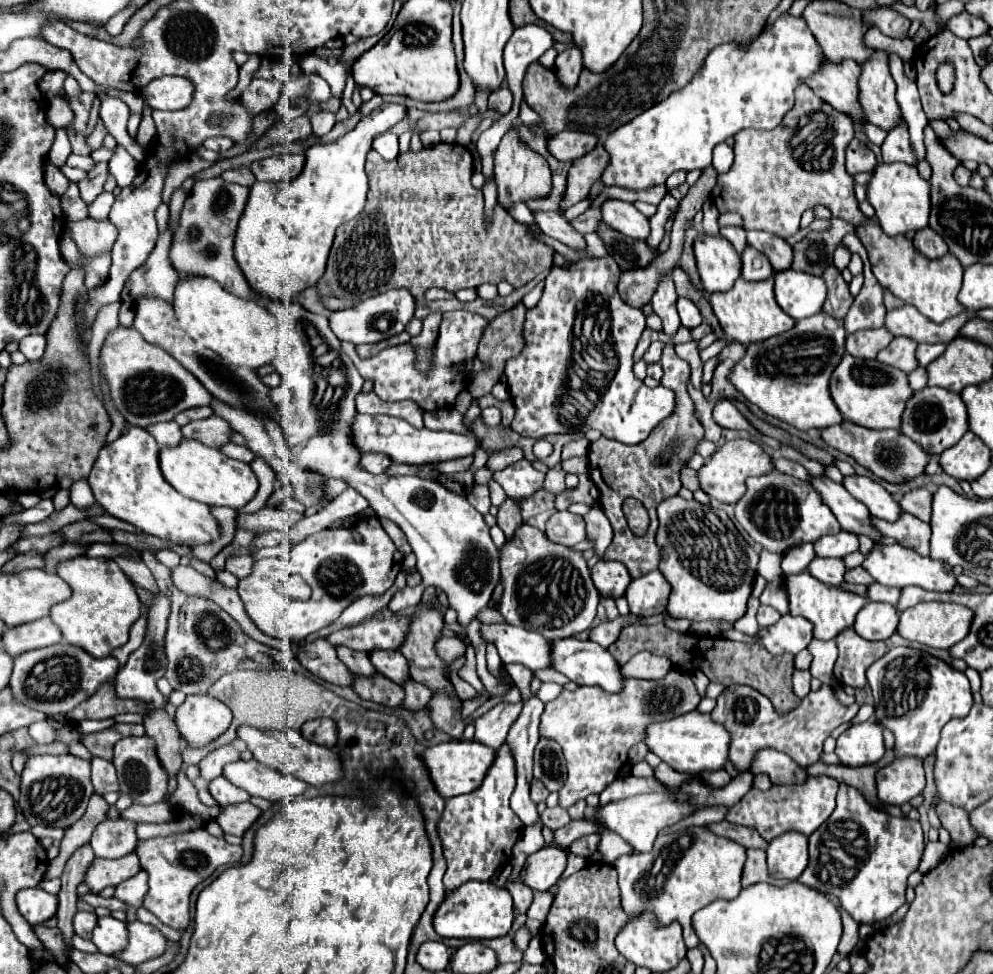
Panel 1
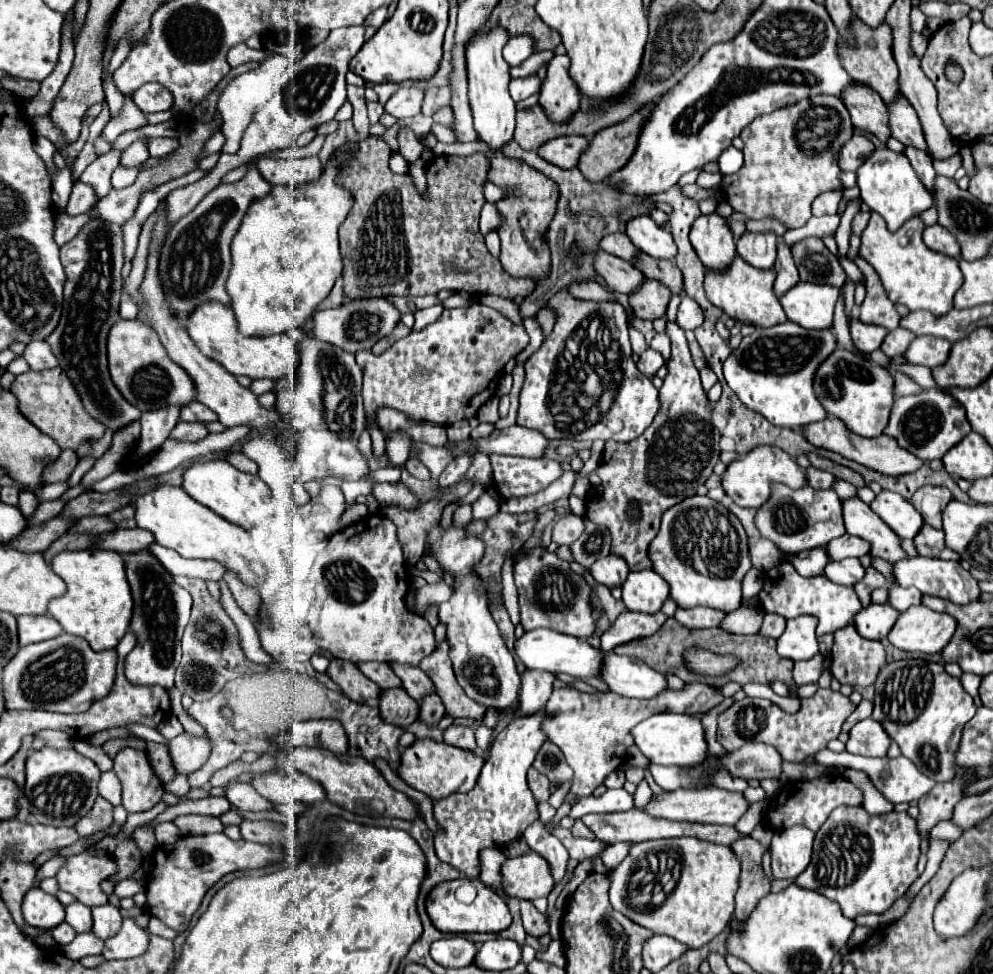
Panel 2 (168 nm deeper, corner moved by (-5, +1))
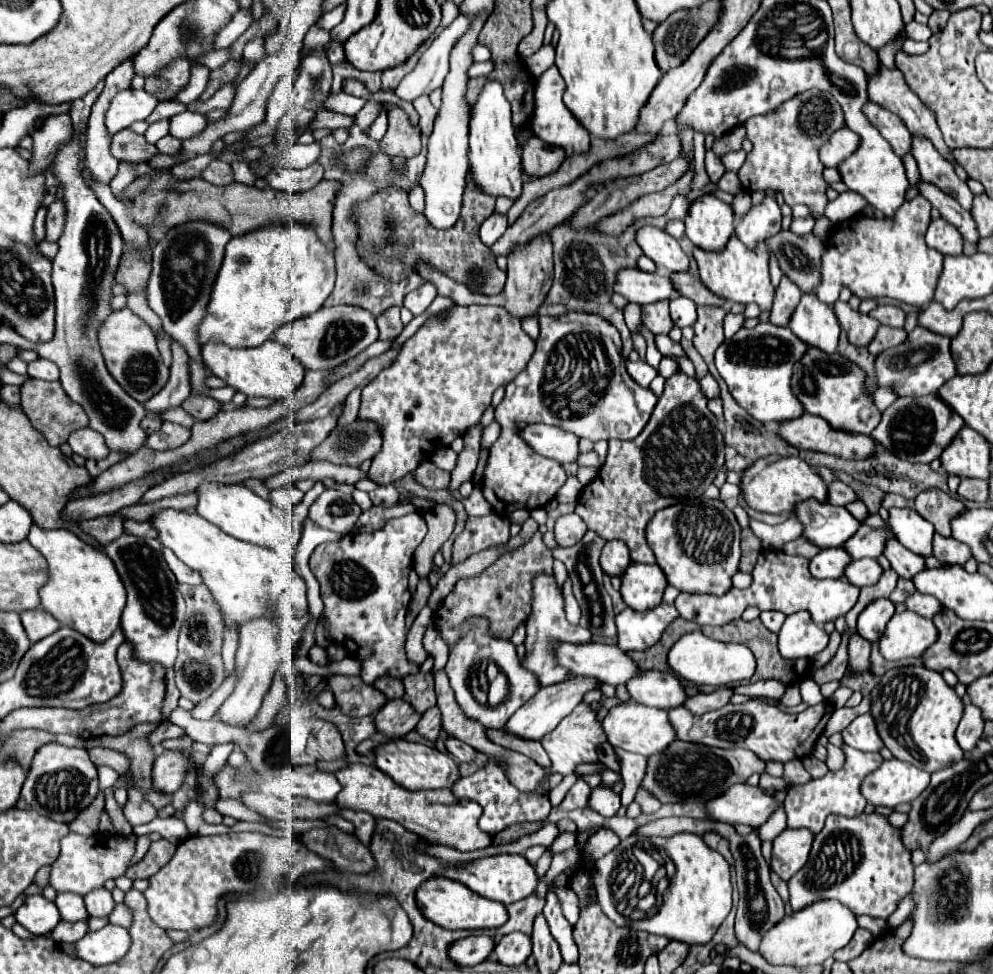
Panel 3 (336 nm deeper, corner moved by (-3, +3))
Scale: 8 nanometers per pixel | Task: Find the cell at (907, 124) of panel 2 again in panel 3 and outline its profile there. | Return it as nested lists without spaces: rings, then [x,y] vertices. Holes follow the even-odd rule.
[[[915,134],[911,138],[911,154],[917,160],[919,172],[921,172],[921,176],[927,182],[933,182],[935,186],[939,186],[941,190],[945,190],[947,194],[955,196],[965,210],[971,210],[973,192],[969,190],[969,186],[965,184],[965,180],[961,180],[955,174],[953,164],[947,162],[935,150],[935,146],[931,146],[931,142],[927,142],[927,138],[917,138],[917,134]]]

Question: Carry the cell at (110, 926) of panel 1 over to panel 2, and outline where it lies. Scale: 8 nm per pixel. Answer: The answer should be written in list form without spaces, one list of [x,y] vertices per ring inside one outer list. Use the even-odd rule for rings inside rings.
[[[101,904],[91,908],[93,910],[93,932],[105,940],[105,936],[111,936],[113,932],[117,932],[117,928],[121,928],[121,914],[117,906],[111,904]]]

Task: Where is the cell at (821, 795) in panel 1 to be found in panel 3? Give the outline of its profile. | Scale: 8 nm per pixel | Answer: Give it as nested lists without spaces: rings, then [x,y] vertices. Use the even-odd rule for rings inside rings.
[[[843,746],[847,762],[839,772],[827,772],[827,776],[809,780],[807,784],[789,786],[783,806],[787,812],[787,826],[789,828],[807,828],[817,834],[823,828],[823,822],[829,814],[843,814],[843,816],[859,816],[865,808],[865,798],[861,794],[861,784],[867,774],[881,766],[881,754],[859,752],[855,748]]]

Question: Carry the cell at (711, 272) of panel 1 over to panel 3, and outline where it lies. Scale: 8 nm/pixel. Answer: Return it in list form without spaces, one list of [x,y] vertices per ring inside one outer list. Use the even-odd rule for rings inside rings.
[[[715,196],[697,198],[685,218],[685,236],[707,252],[719,252],[733,236],[733,210]]]

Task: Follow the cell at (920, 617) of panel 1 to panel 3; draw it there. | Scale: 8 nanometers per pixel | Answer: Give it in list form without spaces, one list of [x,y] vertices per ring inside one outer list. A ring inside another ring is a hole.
[[[911,610],[895,612],[889,620],[883,638],[879,640],[885,660],[901,660],[909,656],[921,656],[931,644],[935,644],[939,632],[933,620],[923,618]]]

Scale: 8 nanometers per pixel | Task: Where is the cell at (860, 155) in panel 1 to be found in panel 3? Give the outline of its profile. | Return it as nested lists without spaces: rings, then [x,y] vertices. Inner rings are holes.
[[[849,128],[837,130],[827,140],[827,144],[823,144],[823,148],[821,148],[823,164],[827,168],[839,168],[839,164],[845,162],[859,148],[859,142],[861,142],[861,138],[853,130],[849,130]]]

